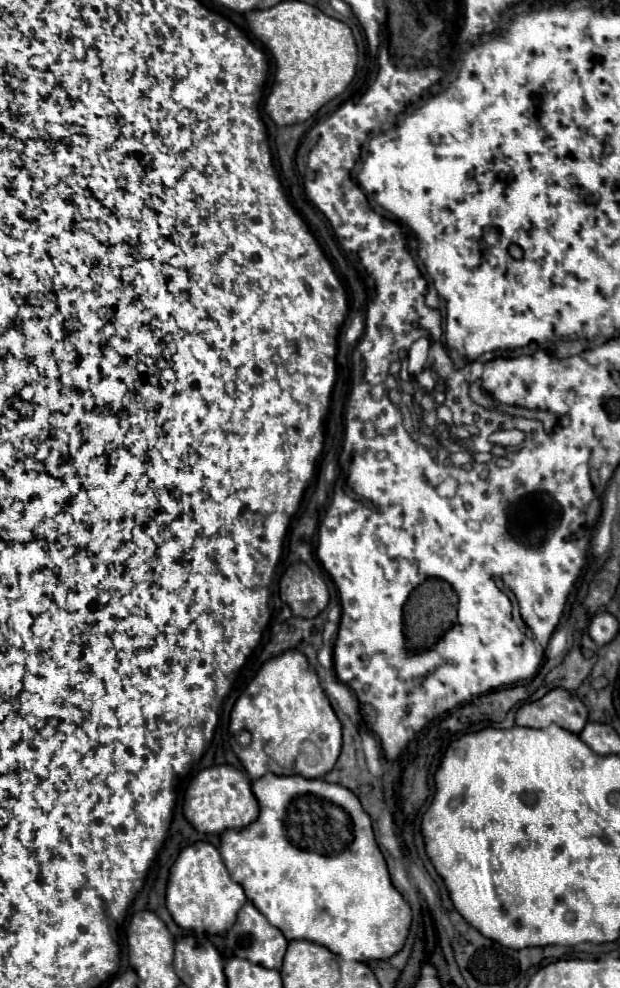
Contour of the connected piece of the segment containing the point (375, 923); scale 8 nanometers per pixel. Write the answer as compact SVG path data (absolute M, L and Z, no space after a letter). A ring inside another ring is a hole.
M266 773L264 777L256 779L252 783L252 791L258 799L258 807L260 807L260 815L254 823L250 823L248 827L234 831L228 829L222 833L222 841L220 841L220 852L224 865L230 873L230 877L242 885L246 902L250 901L258 907L258 911L262 911L262 915L266 915L266 919L270 919L270 923L274 923L274 927L278 927L282 931L282 935L286 935L288 943L290 941L310 941L316 945L322 945L326 949L330 949L332 953L340 955L344 961L372 961L372 959L388 959L394 953L398 953L404 945L404 939L408 935L408 927L410 927L410 905L408 901L400 895L400 891L392 885L390 881L390 873L386 867L386 861L374 841L374 831L372 831L372 821L370 817L364 813L358 797L342 787L342 785L334 785L334 783L326 783L324 779L306 779L300 775L292 775L292 777L284 777L284 775L274 775L274 773Z

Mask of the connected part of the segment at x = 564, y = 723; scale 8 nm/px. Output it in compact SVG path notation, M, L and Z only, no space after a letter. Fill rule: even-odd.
M552 689L540 701L526 703L516 713L516 725L542 729L552 723L558 727L580 733L588 721L588 709L584 703L566 689Z

